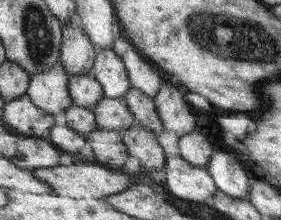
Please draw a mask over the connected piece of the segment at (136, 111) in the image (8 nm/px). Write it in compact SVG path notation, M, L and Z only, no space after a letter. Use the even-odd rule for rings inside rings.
M131 86L123 96L129 111L134 114L138 124L151 130L156 136L164 132L164 125L160 121L159 114L155 109L155 102L146 96L139 88Z

